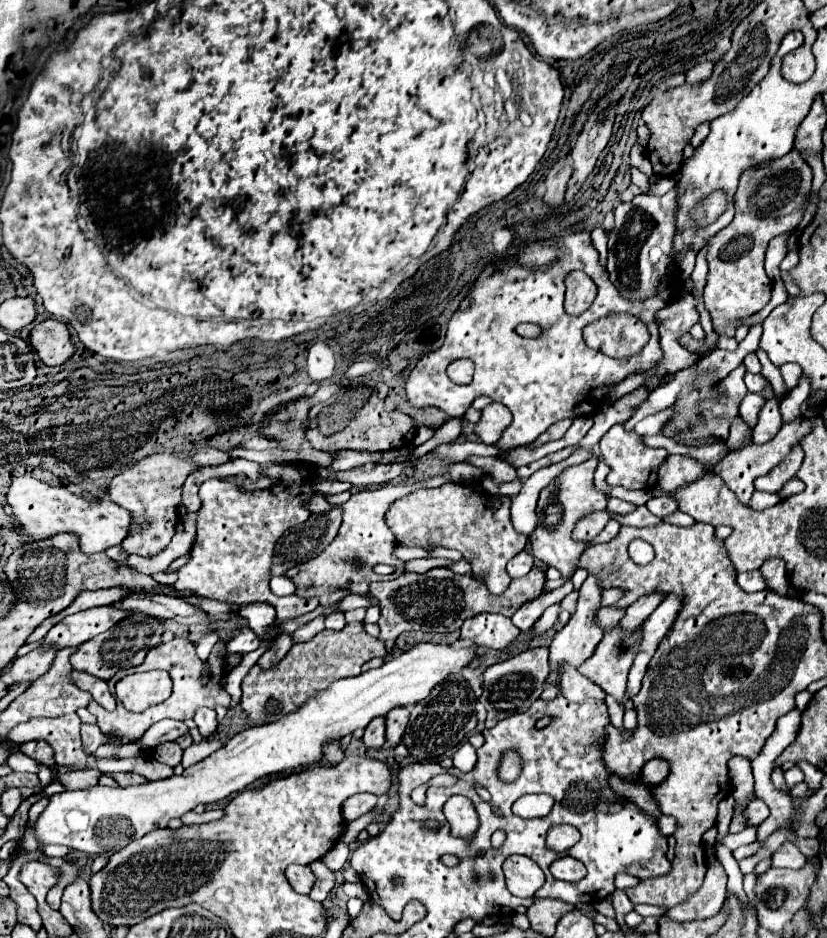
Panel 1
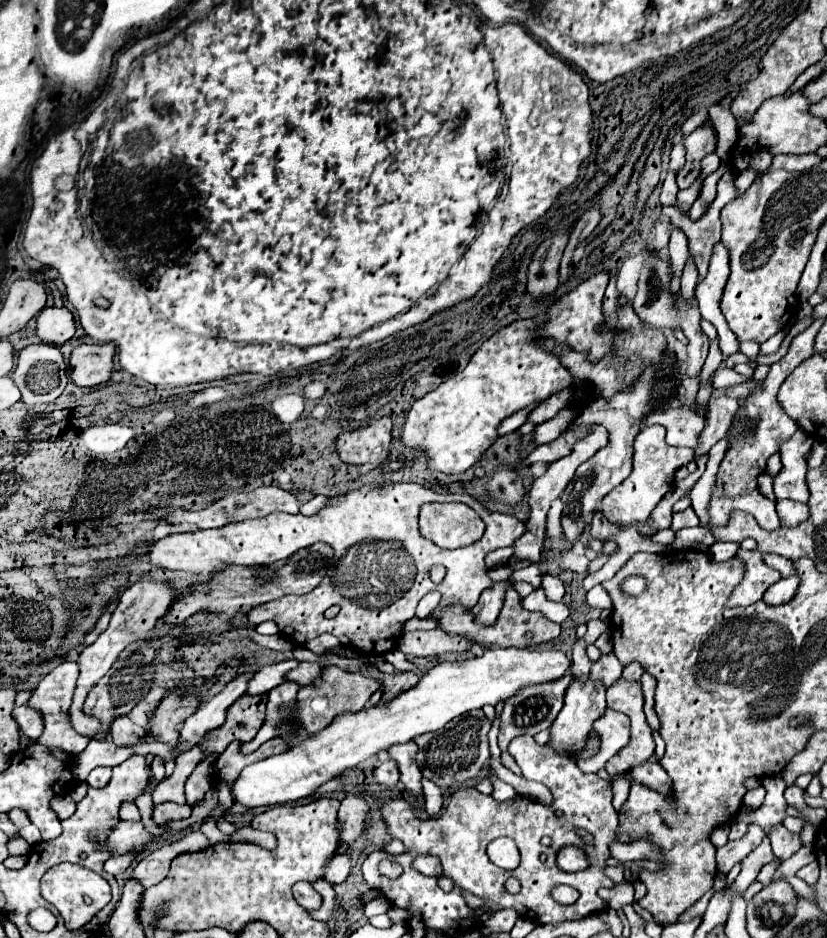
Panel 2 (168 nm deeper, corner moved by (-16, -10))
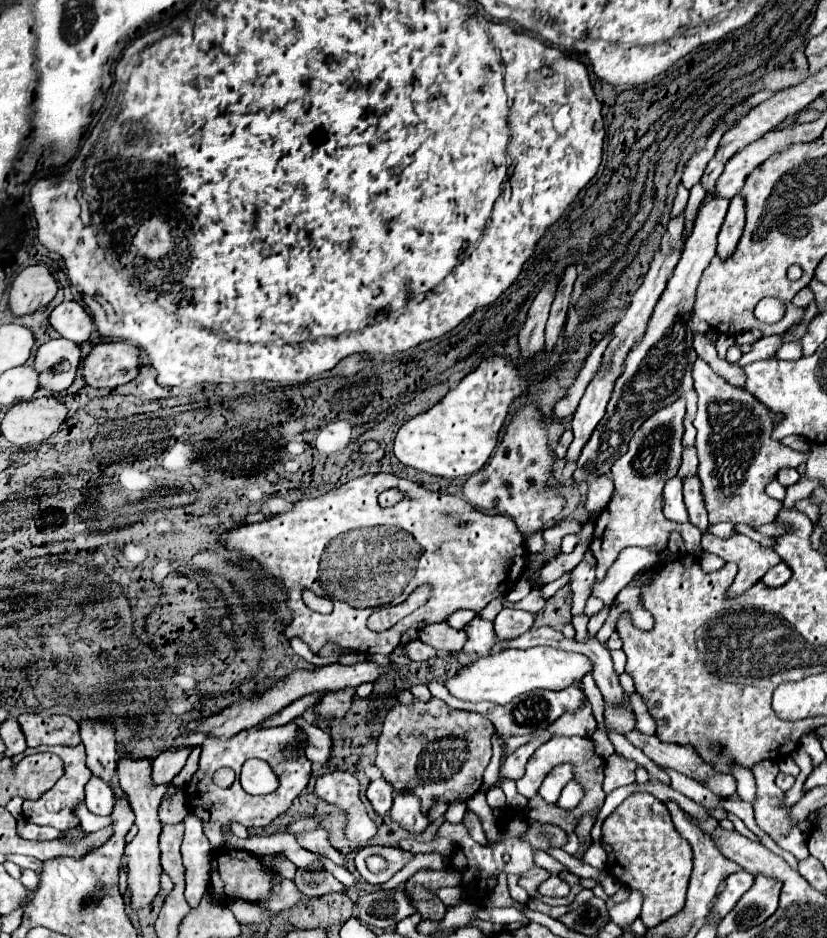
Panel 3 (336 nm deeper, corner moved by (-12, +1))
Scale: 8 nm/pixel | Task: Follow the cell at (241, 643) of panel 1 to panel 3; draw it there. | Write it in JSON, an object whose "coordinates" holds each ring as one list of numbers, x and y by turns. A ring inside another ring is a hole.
{"coordinates":[[188,750,162,752,152,762,152,782,156,782,156,784,172,784,174,776,184,768,188,754,190,754]]}

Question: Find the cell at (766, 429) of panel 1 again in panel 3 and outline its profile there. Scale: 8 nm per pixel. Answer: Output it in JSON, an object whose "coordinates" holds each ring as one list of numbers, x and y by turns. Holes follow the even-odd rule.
{"coordinates":[[782,470,780,474,778,474,778,482,784,486,784,488,788,488,788,486,792,486,792,484,796,484,800,480,800,474,798,474,798,470]]}

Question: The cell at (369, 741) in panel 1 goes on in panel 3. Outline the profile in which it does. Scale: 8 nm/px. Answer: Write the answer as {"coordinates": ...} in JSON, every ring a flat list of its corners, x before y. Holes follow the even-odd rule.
{"coordinates":[[378,778,378,780,370,782,370,786,366,790,366,798,370,800,374,812,380,818,384,818,392,806,392,786,388,786,388,782,384,778]]}

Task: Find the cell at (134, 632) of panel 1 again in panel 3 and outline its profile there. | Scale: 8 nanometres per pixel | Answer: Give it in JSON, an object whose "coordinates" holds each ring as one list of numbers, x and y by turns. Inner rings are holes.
{"coordinates":[[86,720,80,728,82,744,86,746,86,766,106,784,112,782,116,772,116,732,110,722]]}

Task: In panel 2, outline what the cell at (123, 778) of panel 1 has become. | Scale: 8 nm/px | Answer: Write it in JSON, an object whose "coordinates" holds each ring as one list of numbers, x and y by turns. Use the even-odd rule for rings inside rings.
{"coordinates":[[166,802,154,805,152,819,156,823,164,823,168,819,187,819,191,816,191,808,188,804,178,805,173,802]]}

